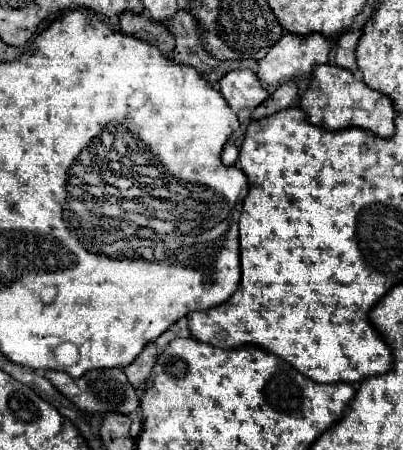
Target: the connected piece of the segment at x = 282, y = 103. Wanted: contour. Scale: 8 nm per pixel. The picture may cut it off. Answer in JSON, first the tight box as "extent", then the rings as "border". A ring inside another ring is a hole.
{"extent":[251,81,297,119],"border":[[[293,81],[289,83],[283,83],[277,87],[277,91],[273,95],[269,95],[251,115],[251,119],[261,119],[261,117],[267,117],[271,113],[277,113],[281,109],[287,109],[291,107],[293,103],[297,101],[297,85]]]}

